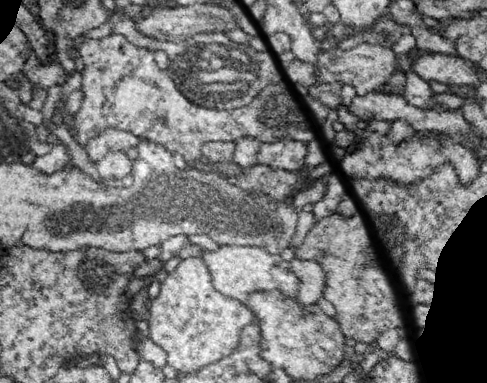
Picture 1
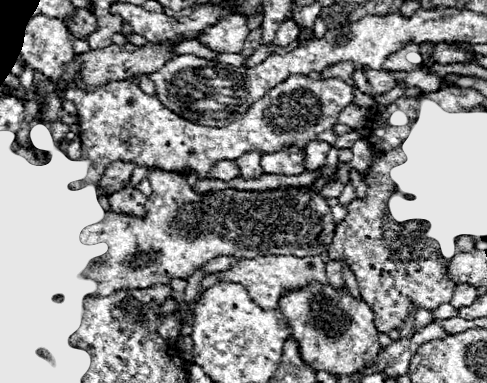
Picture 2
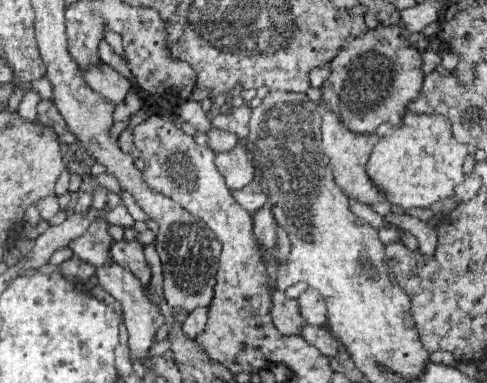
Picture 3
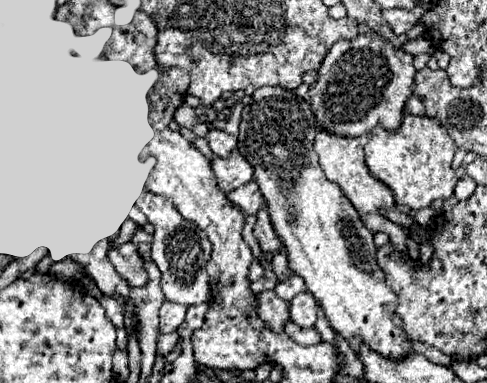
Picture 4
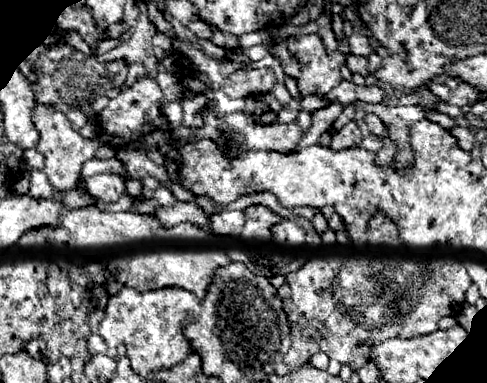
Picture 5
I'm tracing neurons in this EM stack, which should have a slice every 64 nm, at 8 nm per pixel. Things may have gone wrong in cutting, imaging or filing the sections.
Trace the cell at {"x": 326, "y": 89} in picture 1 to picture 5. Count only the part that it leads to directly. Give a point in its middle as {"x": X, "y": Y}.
{"x": 349, "y": 135}

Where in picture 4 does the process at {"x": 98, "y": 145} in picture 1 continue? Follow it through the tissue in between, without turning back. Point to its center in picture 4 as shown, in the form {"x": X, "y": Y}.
{"x": 274, "y": 312}

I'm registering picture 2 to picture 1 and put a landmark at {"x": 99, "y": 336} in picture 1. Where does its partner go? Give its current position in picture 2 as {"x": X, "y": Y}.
{"x": 149, "y": 375}

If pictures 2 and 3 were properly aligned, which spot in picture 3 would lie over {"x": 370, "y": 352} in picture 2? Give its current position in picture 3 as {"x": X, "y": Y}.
{"x": 390, "y": 27}

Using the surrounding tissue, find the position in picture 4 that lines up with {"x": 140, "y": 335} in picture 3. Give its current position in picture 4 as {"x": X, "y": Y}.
{"x": 136, "y": 336}

